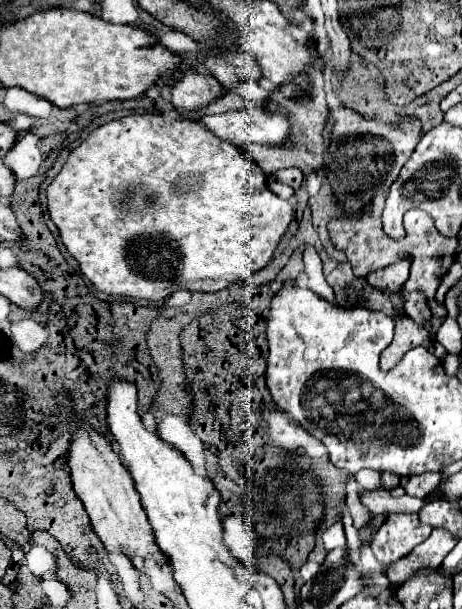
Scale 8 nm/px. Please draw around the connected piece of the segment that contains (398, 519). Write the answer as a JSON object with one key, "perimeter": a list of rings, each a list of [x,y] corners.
{"perimeter":[[[389,514],[373,538],[373,554],[382,563],[394,563],[427,540],[431,530],[419,522],[417,514]]]}

